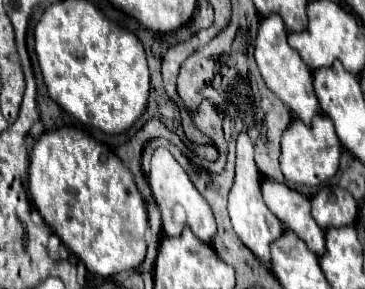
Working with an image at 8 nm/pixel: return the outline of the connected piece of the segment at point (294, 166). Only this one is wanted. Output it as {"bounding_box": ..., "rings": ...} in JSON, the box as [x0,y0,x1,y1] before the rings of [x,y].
{"bounding_box":[280,114,340,186],"rings":[[[318,114],[308,128],[304,122],[294,120],[290,128],[282,136],[282,156],[280,156],[280,166],[286,176],[286,180],[296,182],[296,184],[306,184],[306,186],[318,186],[324,180],[332,178],[338,170],[340,164],[340,140],[334,132],[334,124],[328,116]]]}

